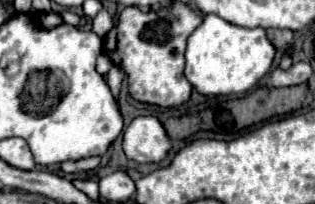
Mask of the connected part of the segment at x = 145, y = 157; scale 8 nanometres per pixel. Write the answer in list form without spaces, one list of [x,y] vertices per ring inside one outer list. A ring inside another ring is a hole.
[[[135,117],[123,133],[123,151],[129,159],[139,163],[159,163],[171,141],[157,117]]]

